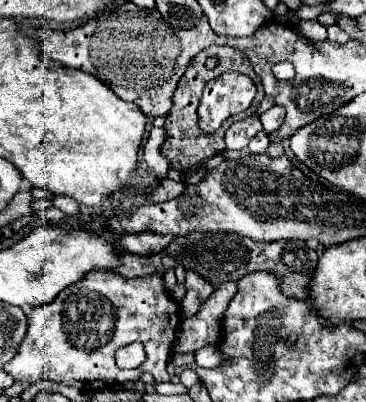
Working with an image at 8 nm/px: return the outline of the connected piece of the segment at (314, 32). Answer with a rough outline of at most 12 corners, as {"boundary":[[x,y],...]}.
{"boundary":[[303,21],[301,29],[313,41],[327,39],[319,21]]}

